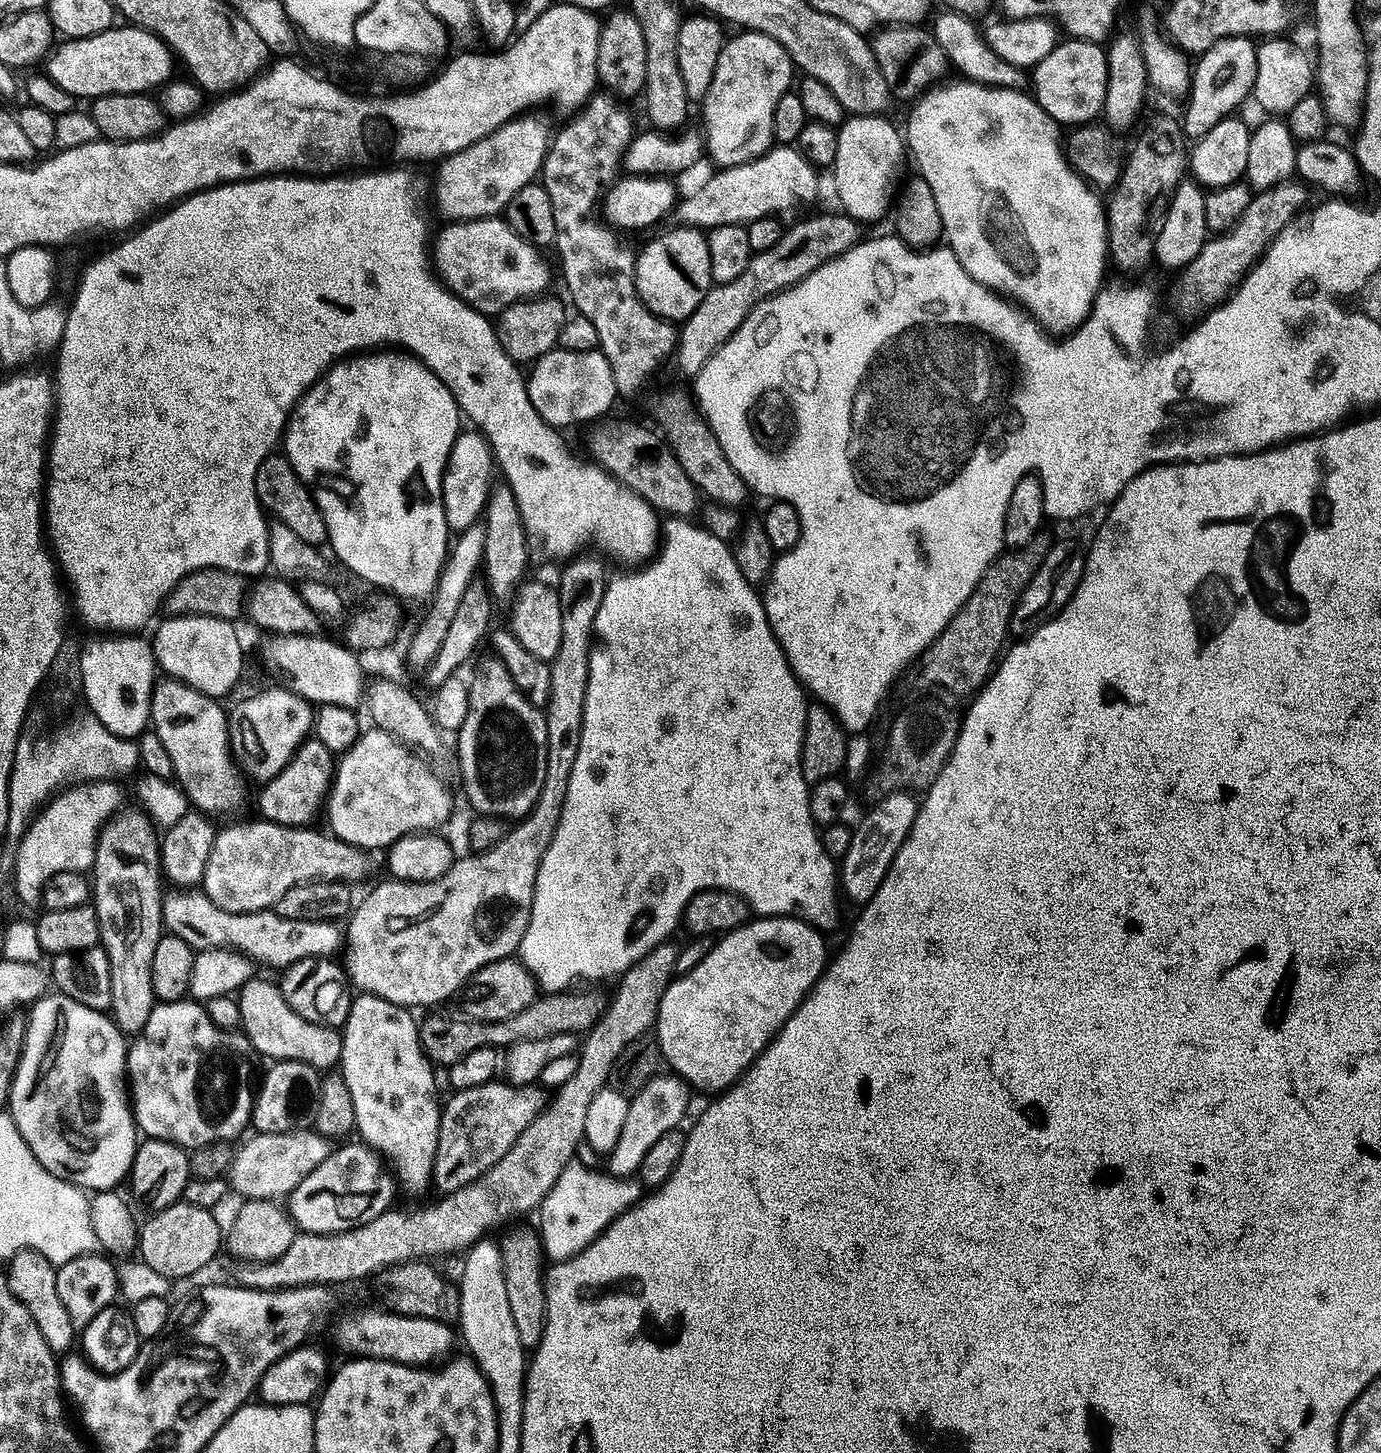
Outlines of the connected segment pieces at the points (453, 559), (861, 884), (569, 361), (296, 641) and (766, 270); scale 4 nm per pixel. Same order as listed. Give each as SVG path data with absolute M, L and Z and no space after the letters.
M484 522L475 524L468 530L459 533L455 539L436 590L433 592L430 602L432 606L418 632L411 637L408 664L413 671L414 669L420 670L420 672L427 671L441 652L442 644L448 638L448 633L462 605L464 595L483 567L486 542L487 526Z
M893 792L885 795L884 800L864 820L864 825L853 831L850 850L843 858L838 872L838 880L842 892L849 896L857 906L870 903L874 894L886 882L886 874L890 874L890 866L894 866L894 858L898 858L898 850L913 835L918 815L917 797L906 792Z
M557 350L537 360L531 372L527 377L530 402L544 422L557 430L588 424L606 415L618 401L614 372L600 350L586 354Z
M320 634L302 636L273 635L264 644L264 664L272 676L277 676L279 683L289 692L298 694L314 706L342 706L353 710L361 707L366 696L366 675L360 665L360 657L353 649L343 643L335 644L332 640L323 640Z
M847 214L839 215L816 216L813 220L794 225L792 229L789 227L773 249L753 255L750 266L746 266L739 278L734 278L734 282L729 284L713 287L706 294L702 306L694 310L691 318L683 321L678 332L679 343L674 348L674 363L680 367L682 375L689 378L699 376L762 302L787 292L795 284L810 278L810 274L833 264L837 258L861 244L866 233L860 221Z

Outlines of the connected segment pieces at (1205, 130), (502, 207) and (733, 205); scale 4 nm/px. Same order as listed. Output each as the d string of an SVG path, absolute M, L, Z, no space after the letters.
M1250 38L1223 39L1204 52L1197 64L1190 84L1192 101L1182 115L1185 137L1192 142L1206 138L1218 122L1239 113L1236 111L1250 100L1257 80L1257 45Z
M532 114L517 117L481 142L441 163L436 200L447 221L495 219L507 211L518 191L537 181L551 148L552 130L534 117Z
M792 146L773 147L772 151L766 153L765 156L760 156L757 160L750 161L749 164L726 168L715 174L717 176L713 180L706 181L689 200L681 199L677 203L674 213L677 225L701 230L711 230L731 224L749 226L758 219L779 217L782 214L780 212L792 212L795 208L802 207L803 204L812 204L820 196L821 173Z

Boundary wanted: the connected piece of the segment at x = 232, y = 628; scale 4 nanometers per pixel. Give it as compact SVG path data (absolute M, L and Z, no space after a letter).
M173 616L156 632L154 647L159 671L165 677L181 680L213 700L223 701L240 684L244 672L244 648L235 623L216 617Z

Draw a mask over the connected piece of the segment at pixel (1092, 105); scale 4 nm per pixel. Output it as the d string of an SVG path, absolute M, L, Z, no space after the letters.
M1065 39L1056 45L1050 58L1046 58L1031 73L1031 95L1042 106L1044 115L1061 126L1088 126L1103 117L1110 66L1107 51L1096 44L1099 43L1095 39Z

